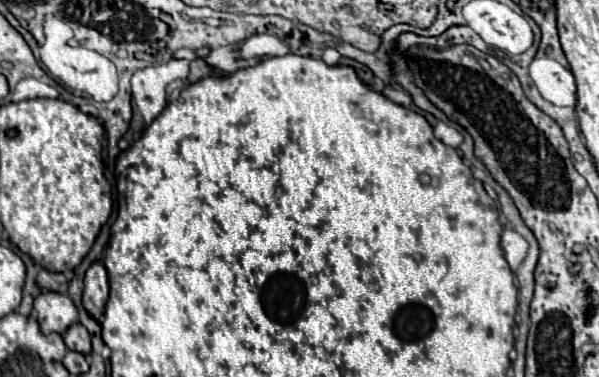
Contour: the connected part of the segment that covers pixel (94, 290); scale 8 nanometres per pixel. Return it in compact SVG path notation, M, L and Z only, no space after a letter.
M98 261L98 263L92 263L90 269L86 271L82 305L94 321L100 321L106 301L108 301L108 273L104 265Z

